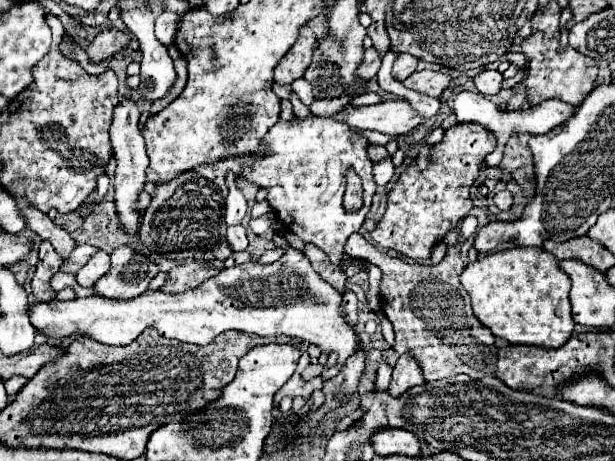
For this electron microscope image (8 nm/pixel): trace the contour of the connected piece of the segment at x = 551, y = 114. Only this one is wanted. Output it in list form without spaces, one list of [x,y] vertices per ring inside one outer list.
[[[461,90],[453,96],[453,112],[457,116],[457,122],[473,122],[473,124],[481,124],[485,126],[489,132],[495,134],[497,138],[497,148],[491,154],[487,154],[485,162],[501,162],[503,158],[503,148],[509,140],[509,136],[519,134],[519,132],[527,132],[527,134],[545,134],[547,130],[555,128],[557,124],[563,124],[571,114],[573,114],[573,106],[567,106],[561,100],[545,100],[537,106],[531,106],[527,110],[499,110],[499,106],[495,102],[491,102],[489,98],[483,98],[483,94],[479,92],[469,92],[469,90]]]

